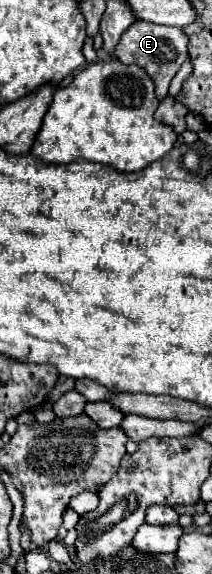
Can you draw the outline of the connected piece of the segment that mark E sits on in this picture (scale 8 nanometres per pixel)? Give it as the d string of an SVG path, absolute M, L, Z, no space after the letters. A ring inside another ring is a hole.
M144 20L134 22L120 38L118 46L114 48L114 56L124 64L138 64L142 66L156 84L156 94L162 100L168 94L168 86L174 74L180 70L182 62L188 60L188 36L182 28L166 28L160 24L150 24Z

